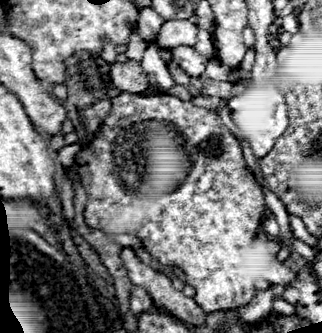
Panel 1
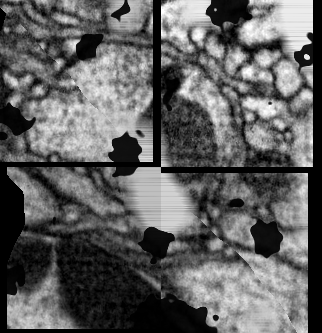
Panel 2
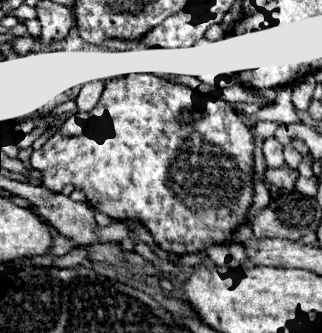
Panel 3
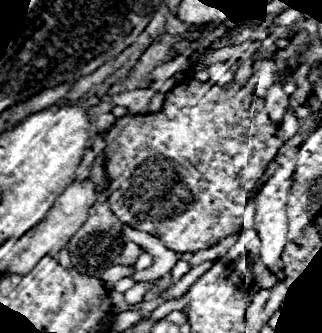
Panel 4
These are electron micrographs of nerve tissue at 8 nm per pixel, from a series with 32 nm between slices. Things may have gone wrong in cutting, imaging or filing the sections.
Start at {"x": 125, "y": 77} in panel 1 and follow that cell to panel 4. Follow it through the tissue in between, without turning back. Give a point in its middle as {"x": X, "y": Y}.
{"x": 129, "y": 253}

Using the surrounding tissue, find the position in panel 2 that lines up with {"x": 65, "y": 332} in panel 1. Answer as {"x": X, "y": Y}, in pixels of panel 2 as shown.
{"x": 70, "y": 293}

